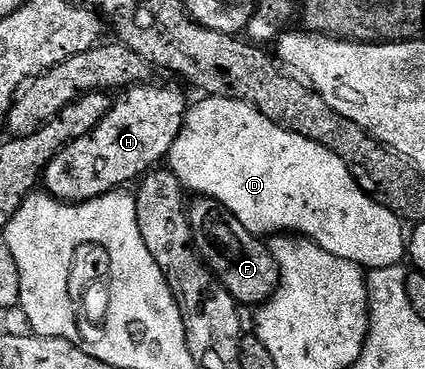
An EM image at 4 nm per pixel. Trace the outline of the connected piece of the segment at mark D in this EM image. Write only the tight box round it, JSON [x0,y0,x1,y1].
[172,96,407,271]

